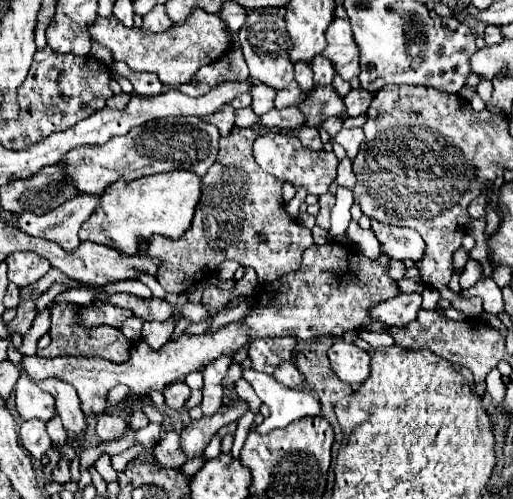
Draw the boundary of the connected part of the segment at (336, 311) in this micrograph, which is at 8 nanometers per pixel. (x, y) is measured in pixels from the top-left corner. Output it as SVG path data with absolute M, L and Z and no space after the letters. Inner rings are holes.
M337 243L327 245L311 245L303 263L297 271L281 277L277 283L263 285L257 305L249 317L237 323L229 323L215 331L213 335L181 335L177 341L167 341L159 353L153 351L145 341L137 343L137 351L133 351L129 363L109 363L105 359L87 359L87 357L53 357L45 359L39 355L23 357L23 371L33 381L43 381L49 377L61 379L77 389L81 399L81 409L85 415L113 415L117 411L125 411L133 401L149 399L149 393L163 391L175 381L185 379L191 371L197 371L201 365L209 365L209 361L221 355L237 353L249 339L275 337L275 335L297 335L297 339L313 339L313 337L341 337L347 331L359 331L369 325L369 307L373 303L381 303L399 293L395 281L387 275L389 257L379 255L377 261L371 261L359 253L351 253L347 247ZM115 385L127 385L127 397L117 403L107 403L107 393Z

